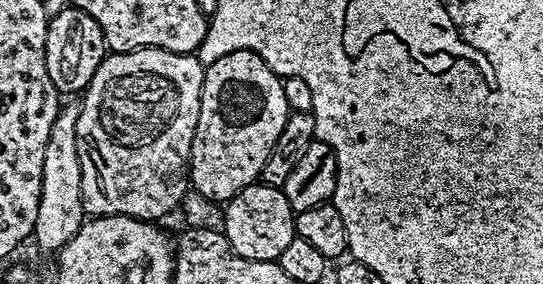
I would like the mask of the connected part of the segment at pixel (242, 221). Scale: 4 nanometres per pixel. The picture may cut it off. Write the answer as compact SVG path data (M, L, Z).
M254 182L246 189L242 189L232 199L227 200L225 211L222 211L222 230L230 241L230 245L242 257L254 261L279 260L282 249L290 245L290 241L296 238L296 220L290 201L286 201L283 190L279 187L268 187L262 182Z

